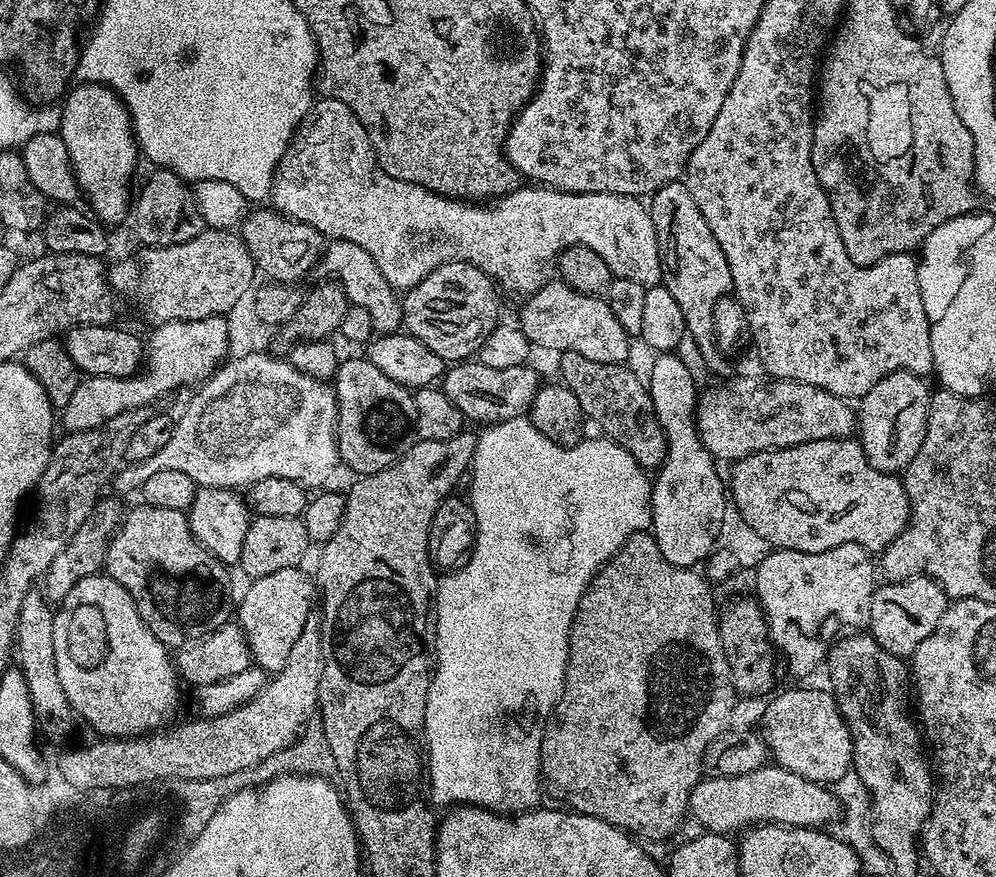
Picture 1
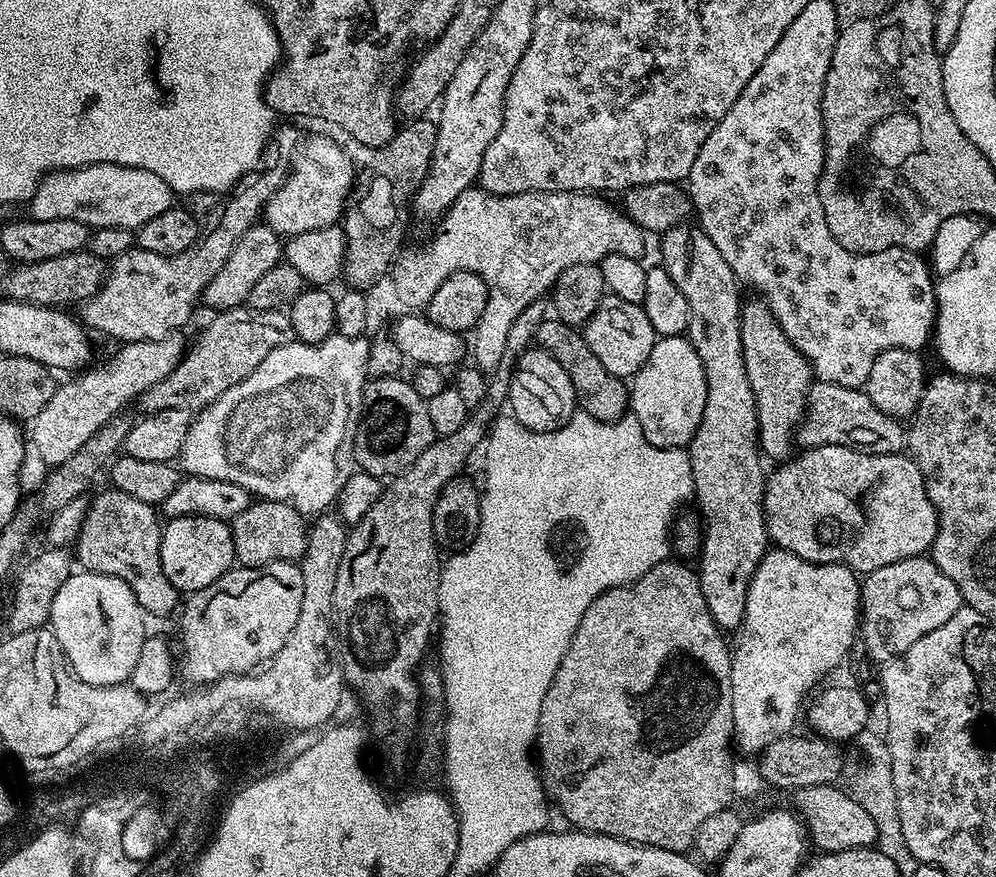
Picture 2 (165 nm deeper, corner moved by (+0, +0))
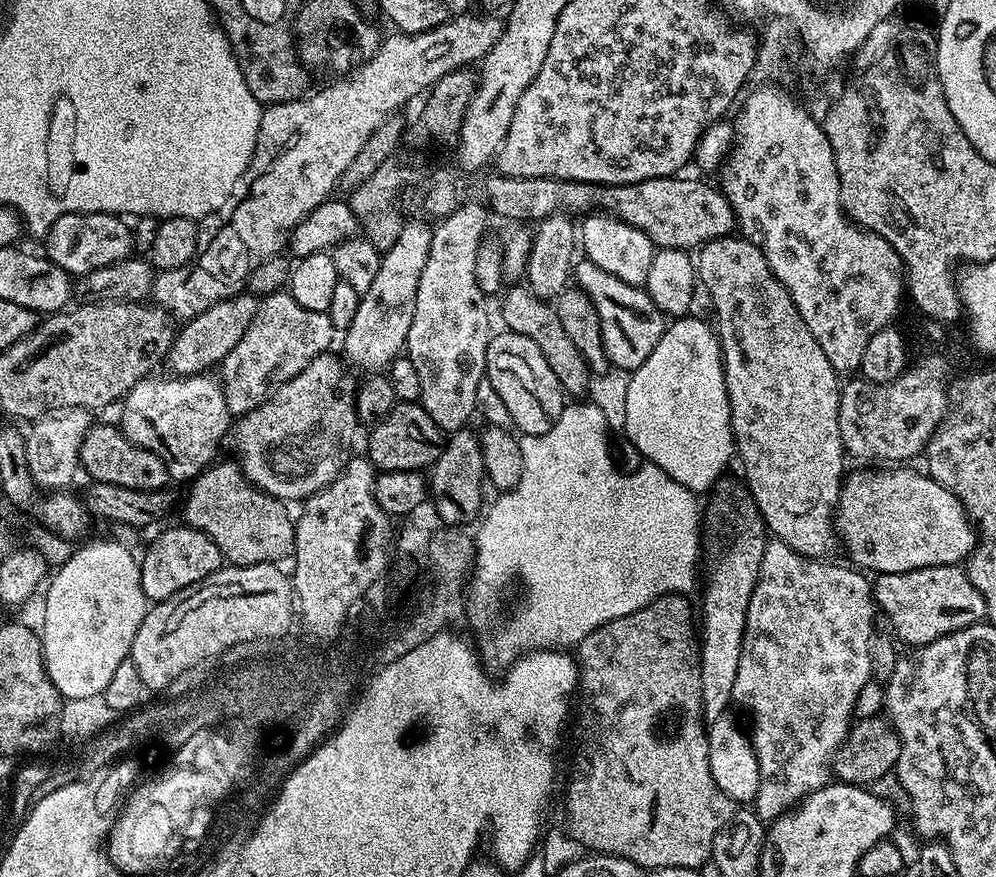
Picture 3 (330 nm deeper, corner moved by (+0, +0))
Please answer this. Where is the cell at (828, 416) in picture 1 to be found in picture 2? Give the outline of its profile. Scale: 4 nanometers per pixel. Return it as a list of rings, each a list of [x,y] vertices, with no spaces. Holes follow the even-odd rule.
[[[825,380],[813,383],[808,391],[808,406],[804,419],[796,429],[795,443],[801,449],[818,446],[846,446],[859,452],[874,454],[903,453],[906,448],[906,428],[897,417],[880,412],[868,393],[858,388],[847,388]]]

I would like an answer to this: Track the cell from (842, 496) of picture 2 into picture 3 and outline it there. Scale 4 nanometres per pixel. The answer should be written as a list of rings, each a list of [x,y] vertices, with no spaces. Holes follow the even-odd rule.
[[[888,466],[885,472],[849,471],[845,475],[840,500],[836,504],[836,530],[839,543],[848,551],[853,560],[849,561],[857,569],[872,574],[898,574],[930,566],[959,565],[967,561],[976,548],[978,532],[969,520],[963,502],[931,476],[908,467],[912,466]]]

